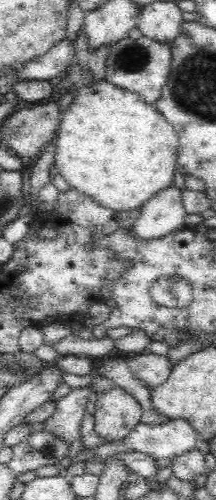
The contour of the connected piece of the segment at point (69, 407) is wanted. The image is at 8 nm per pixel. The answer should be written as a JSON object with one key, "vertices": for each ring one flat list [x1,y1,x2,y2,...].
{"vertices":[[90,387,71,389,56,402,56,411,46,420,44,429,54,436,64,438,69,444,69,456,73,460,87,460,91,458,91,450,83,450,79,424,87,414,86,404,91,393]]}

